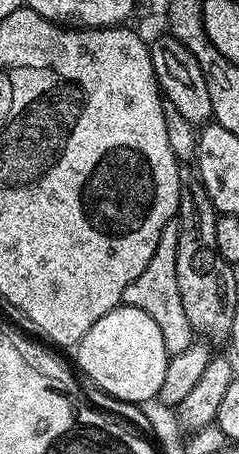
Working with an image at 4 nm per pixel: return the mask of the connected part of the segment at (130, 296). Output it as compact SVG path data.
M177 219L170 220L168 226L160 234L160 242L156 242L156 252L148 266L136 277L136 282L124 290L122 304L132 306L136 310L144 310L156 322L160 335L164 337L164 346L170 356L180 354L188 346L196 342L196 333L192 322L188 322L188 314L184 314L184 301L180 298L180 286L176 282L176 242L178 241Z

